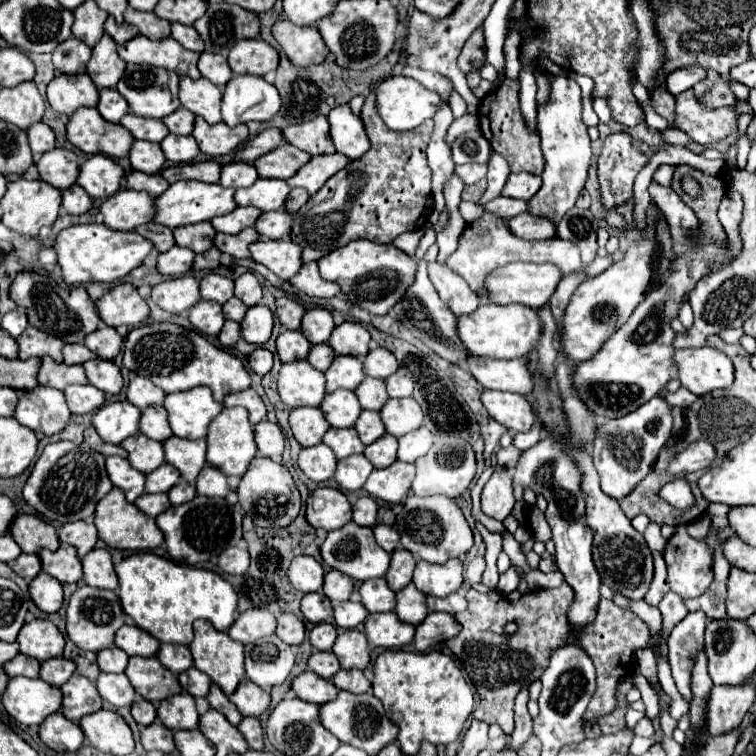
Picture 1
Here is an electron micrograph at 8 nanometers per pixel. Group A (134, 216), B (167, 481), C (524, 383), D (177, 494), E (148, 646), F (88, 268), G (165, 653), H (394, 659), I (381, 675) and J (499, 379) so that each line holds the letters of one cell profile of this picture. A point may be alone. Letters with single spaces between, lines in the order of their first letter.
A
B
C J
D
E
F
G
H I

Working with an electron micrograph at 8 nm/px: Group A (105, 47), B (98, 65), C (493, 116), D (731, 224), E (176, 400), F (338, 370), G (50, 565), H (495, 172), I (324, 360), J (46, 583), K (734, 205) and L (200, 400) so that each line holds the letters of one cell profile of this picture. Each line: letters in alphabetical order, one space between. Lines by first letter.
A B
C
D K
E L
F
G
H
I
J

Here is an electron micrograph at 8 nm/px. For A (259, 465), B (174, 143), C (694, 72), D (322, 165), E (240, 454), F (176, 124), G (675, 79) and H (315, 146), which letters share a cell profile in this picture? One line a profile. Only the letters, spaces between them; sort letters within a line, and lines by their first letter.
A
B
C G
D
E
F
H

